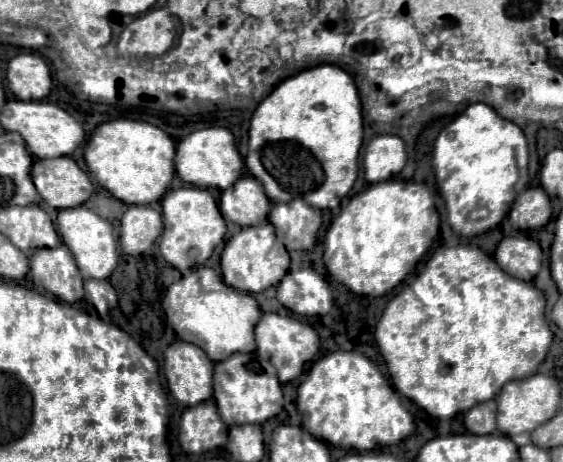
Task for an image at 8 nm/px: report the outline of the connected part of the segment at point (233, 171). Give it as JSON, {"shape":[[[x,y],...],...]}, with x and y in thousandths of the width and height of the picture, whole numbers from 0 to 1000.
{"shape":[[[364,277],[336,290],[325,299],[314,316],[314,338],[311,338],[311,368],[318,385],[332,398],[353,403],[353,407],[389,407],[403,411],[425,381],[432,381],[432,342],[425,338],[414,290],[400,277]]]}

